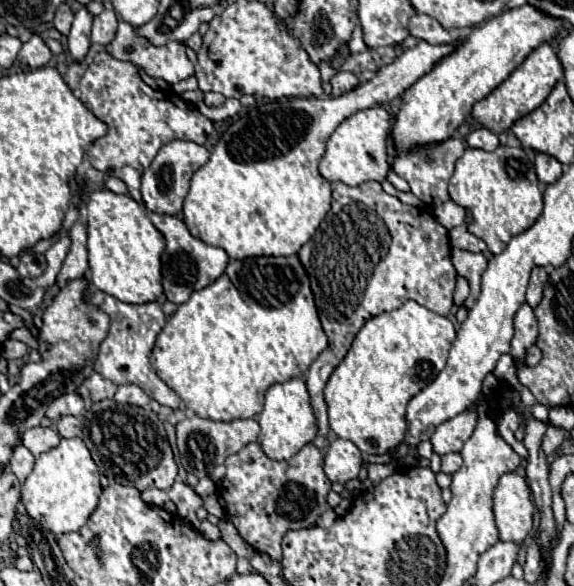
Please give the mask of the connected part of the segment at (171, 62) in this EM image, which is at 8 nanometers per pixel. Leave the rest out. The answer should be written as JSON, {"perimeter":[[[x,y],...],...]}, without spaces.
{"perimeter":[[[119,17],[119,29],[117,29],[117,35],[115,39],[105,47],[105,51],[119,59],[119,61],[127,61],[127,63],[133,63],[137,65],[139,69],[143,69],[149,77],[153,79],[163,79],[167,83],[177,83],[181,79],[187,79],[189,75],[193,75],[193,63],[187,59],[185,55],[185,43],[179,43],[179,41],[169,41],[165,45],[153,45],[147,37],[141,37],[133,25],[125,23],[123,17]]]}

